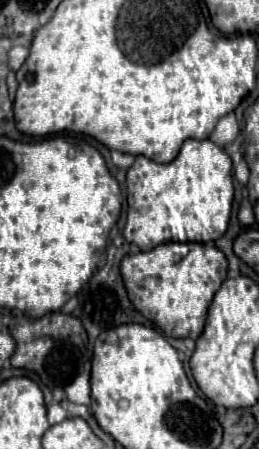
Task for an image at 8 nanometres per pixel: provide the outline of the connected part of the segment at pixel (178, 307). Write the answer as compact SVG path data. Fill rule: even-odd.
M165 242L149 252L125 256L121 276L133 306L159 326L165 336L197 340L205 326L213 294L227 278L227 258L213 244Z

